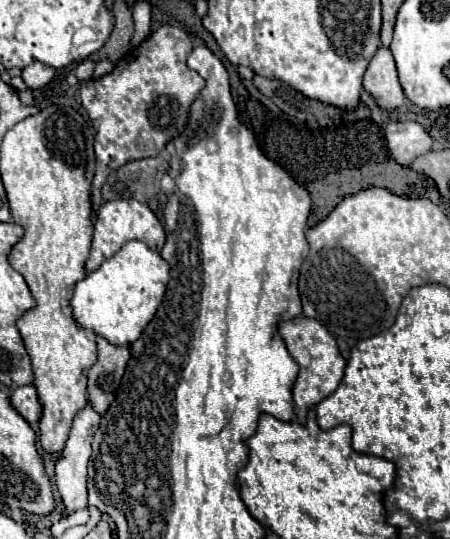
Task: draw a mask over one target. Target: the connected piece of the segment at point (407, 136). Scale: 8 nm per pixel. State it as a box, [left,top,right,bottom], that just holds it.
[385,121,433,167]

